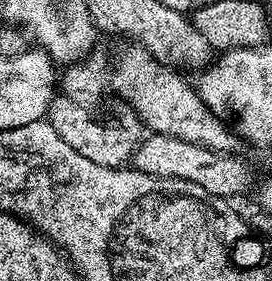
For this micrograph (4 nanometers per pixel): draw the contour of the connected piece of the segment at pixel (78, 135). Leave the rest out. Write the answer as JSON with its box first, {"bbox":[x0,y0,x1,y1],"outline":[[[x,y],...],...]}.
{"bbox":[47,92,143,167],"outline":[[[64,92],[58,93],[49,106],[47,121],[79,156],[87,156],[87,160],[92,160],[94,164],[100,166],[124,167],[133,157],[133,152],[137,145],[141,143],[143,137],[143,123],[137,117],[137,113],[128,104],[122,105],[121,111],[114,116],[113,122],[101,123],[99,119],[93,118],[93,114],[88,110],[84,101],[78,100]]]}

